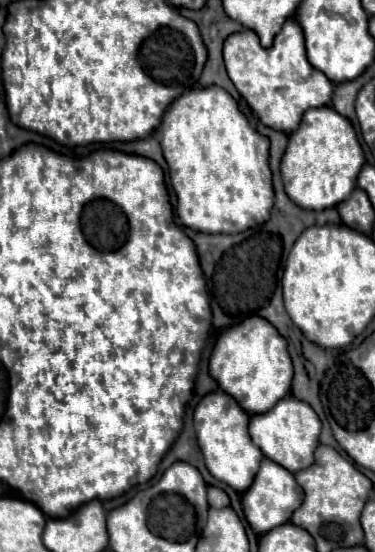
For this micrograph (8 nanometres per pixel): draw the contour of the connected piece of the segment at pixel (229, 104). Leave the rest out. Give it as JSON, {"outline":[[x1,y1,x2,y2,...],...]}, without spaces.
{"outline":[[194,88,184,92,166,110,162,124,156,131,162,144,164,158,168,162,168,174,172,188,178,196,178,216,186,228,204,234,238,234,270,218,274,204,272,174,268,168,268,138,250,128,246,116,238,110,236,100,222,88]]}

